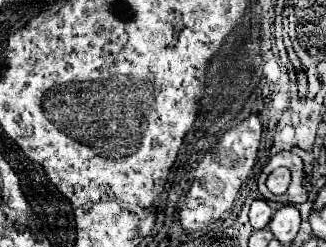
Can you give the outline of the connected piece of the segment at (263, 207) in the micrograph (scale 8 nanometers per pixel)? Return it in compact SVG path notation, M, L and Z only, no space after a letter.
M253 200L251 210L249 210L249 222L255 230L265 228L269 224L271 216L273 216L273 210L265 200Z

